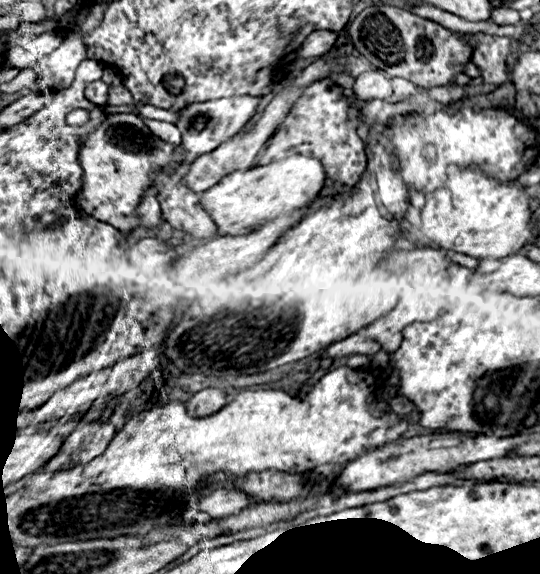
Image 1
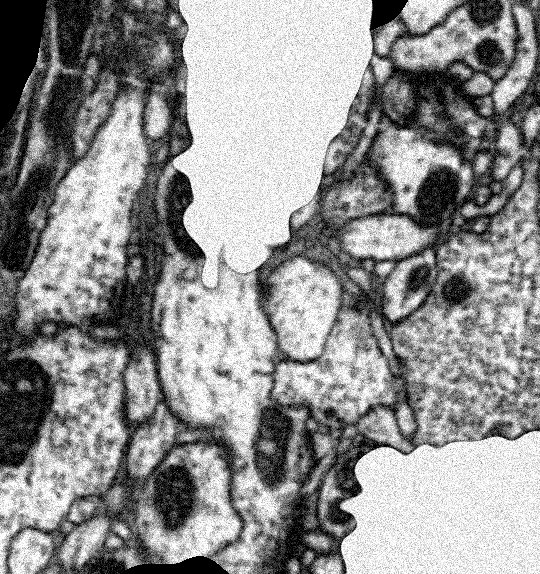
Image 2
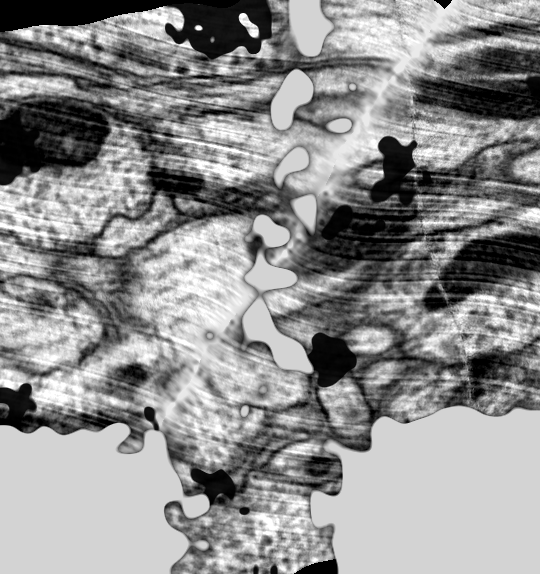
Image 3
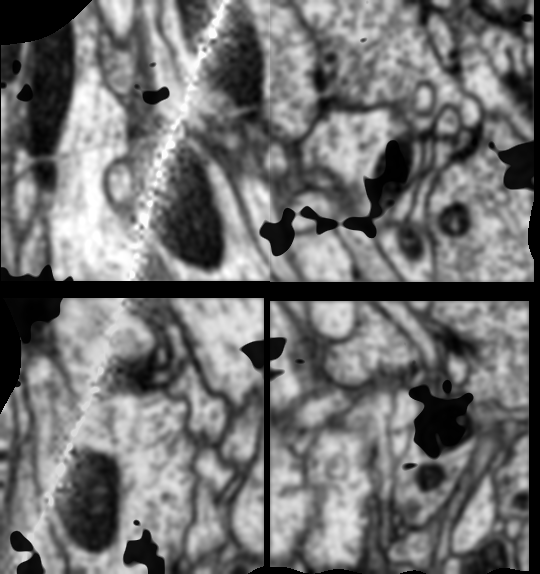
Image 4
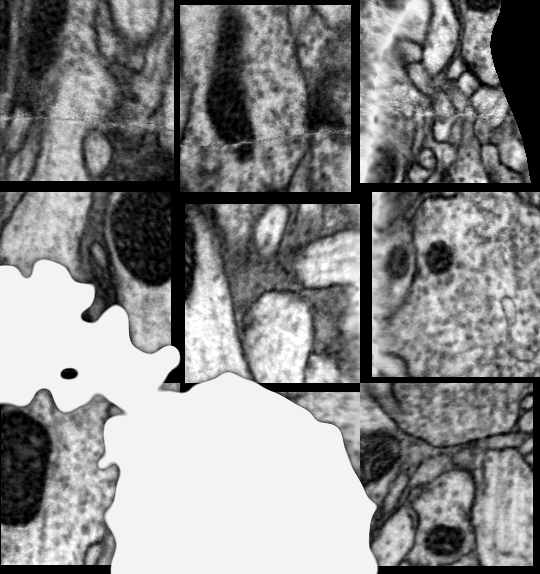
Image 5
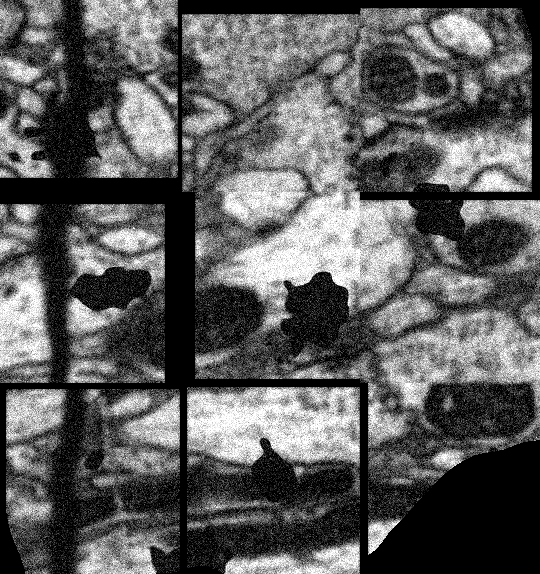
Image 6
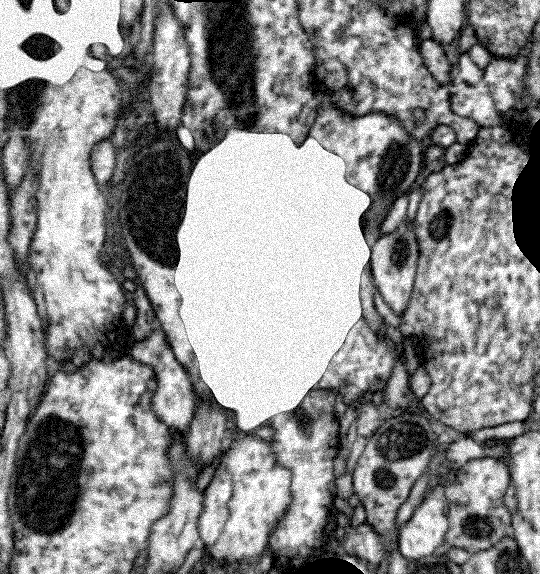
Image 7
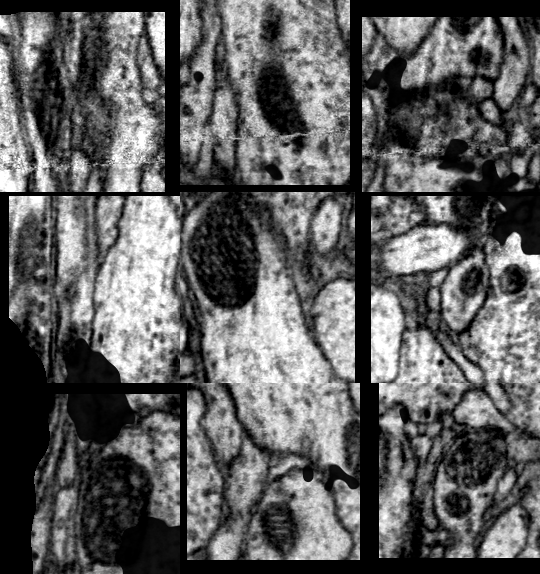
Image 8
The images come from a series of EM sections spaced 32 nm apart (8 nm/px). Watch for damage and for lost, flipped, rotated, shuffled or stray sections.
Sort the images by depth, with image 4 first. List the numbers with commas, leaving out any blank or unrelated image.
4, 1, 7, 3, 5, 8, 2, 6

